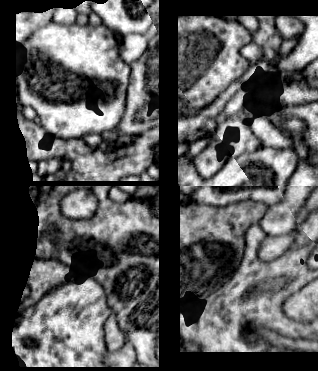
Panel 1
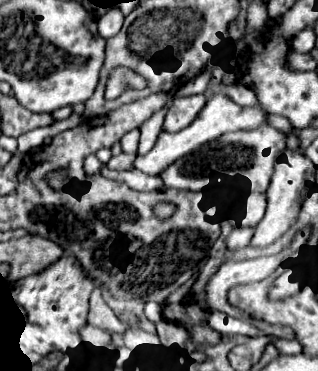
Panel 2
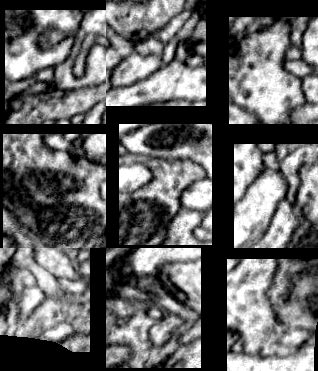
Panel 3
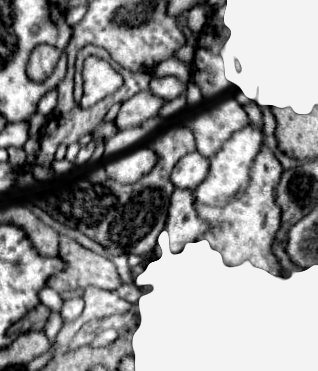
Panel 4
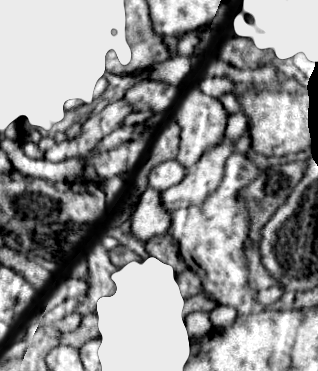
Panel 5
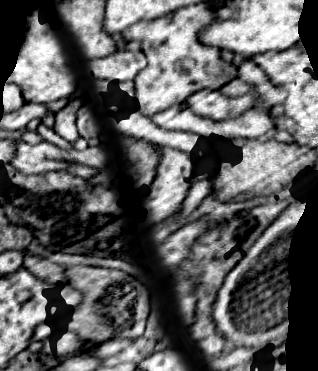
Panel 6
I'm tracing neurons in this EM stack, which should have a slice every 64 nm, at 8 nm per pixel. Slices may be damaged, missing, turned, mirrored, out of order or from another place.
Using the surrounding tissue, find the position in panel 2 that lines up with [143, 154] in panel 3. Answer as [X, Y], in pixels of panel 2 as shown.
[175, 185]

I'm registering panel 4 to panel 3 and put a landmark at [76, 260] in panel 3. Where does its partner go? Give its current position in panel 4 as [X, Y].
[116, 269]

